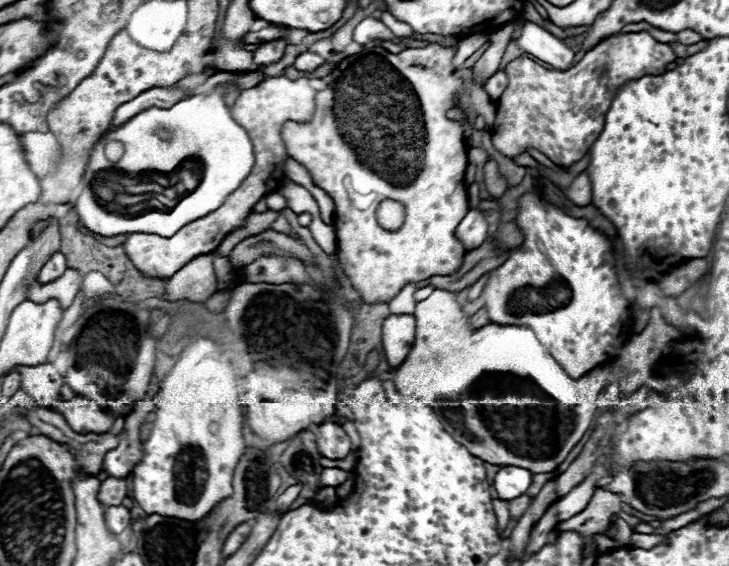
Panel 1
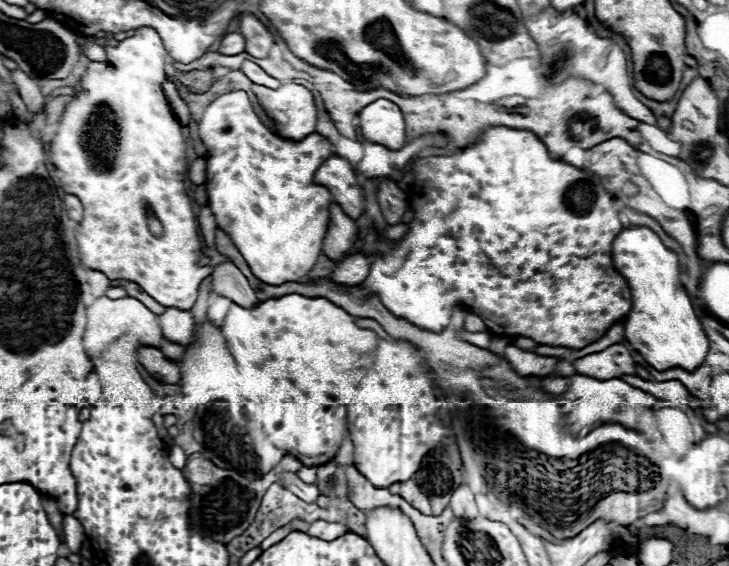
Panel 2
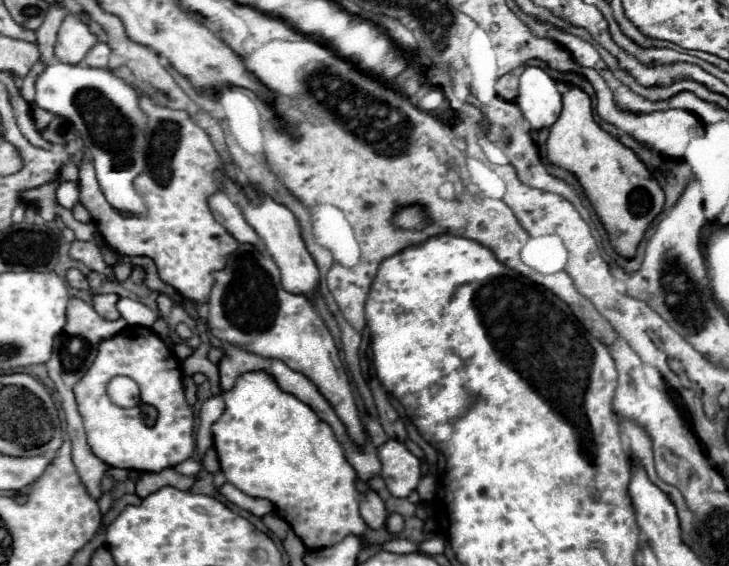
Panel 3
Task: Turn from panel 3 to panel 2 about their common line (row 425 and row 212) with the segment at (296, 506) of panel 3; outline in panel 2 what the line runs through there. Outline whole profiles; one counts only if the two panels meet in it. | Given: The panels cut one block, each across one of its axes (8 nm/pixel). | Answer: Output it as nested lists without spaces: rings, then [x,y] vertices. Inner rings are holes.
[[[244,90],[226,92],[208,104],[198,124],[198,134],[208,150],[208,206],[212,208],[218,226],[234,240],[236,248],[242,252],[252,274],[266,284],[302,280],[302,276],[314,268],[318,256],[322,254],[322,240],[328,228],[328,206],[332,202],[332,196],[324,186],[314,184],[314,172],[324,160],[332,156],[330,142],[320,134],[310,134],[298,142],[278,138],[260,122]]]

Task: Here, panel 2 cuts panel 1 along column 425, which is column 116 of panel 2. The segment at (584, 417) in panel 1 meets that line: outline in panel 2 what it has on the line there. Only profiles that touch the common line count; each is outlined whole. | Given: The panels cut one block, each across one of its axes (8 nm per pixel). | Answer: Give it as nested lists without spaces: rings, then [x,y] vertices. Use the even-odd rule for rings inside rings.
[[[98,298],[88,308],[88,324],[84,332],[84,348],[92,360],[92,372],[98,374],[100,382],[100,396],[98,402],[118,402],[118,400],[132,400],[136,404],[150,404],[154,394],[144,380],[132,380],[132,368],[122,368],[122,364],[136,362],[136,348],[140,344],[150,344],[160,348],[164,342],[162,328],[158,322],[158,314],[150,312],[142,302],[136,298]]]

